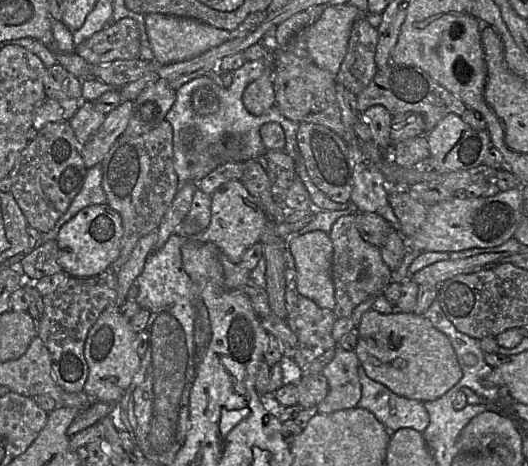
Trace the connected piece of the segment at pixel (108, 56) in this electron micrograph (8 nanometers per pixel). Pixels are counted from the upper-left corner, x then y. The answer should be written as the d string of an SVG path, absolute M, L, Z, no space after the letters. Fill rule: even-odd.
M129 17L113 21L79 44L75 52L93 65L108 64L115 60L139 59L140 33L138 26Z

